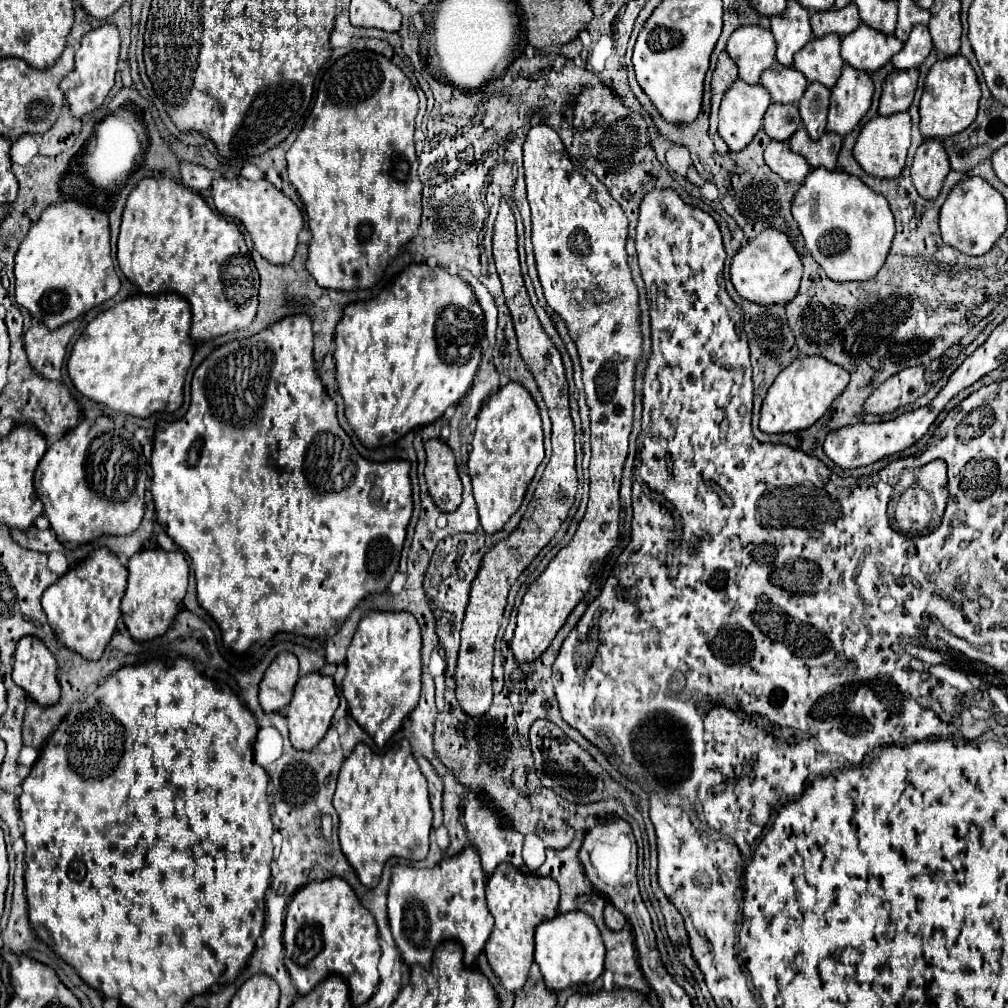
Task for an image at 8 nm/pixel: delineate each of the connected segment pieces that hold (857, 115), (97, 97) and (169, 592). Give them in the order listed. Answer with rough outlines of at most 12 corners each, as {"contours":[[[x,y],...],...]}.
{"contours":[[[844,65],[826,131],[846,135],[872,103],[868,73]],[[116,25],[82,37],[62,91],[74,117],[92,113],[114,87]],[[178,549],[128,561],[122,615],[134,641],[168,631],[188,569]]]}

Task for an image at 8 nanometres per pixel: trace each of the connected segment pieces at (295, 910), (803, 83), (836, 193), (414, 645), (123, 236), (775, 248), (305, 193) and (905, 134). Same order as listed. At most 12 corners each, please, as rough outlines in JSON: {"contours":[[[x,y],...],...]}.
{"contours":[[[344,879],[288,901],[284,963],[300,995],[380,983],[376,921]],[[772,63],[760,85],[774,103],[798,103],[808,81],[798,69]],[[814,167],[792,199],[832,281],[866,281],[896,235],[888,201]],[[370,609],[342,695],[382,747],[420,699],[420,627]],[[168,175],[130,193],[118,265],[180,293],[192,339],[246,329],[258,271],[236,223]],[[766,229],[730,265],[738,295],[760,305],[798,293],[802,261]],[[376,51],[322,75],[288,149],[320,287],[418,233],[418,95]],[[876,115],[856,139],[868,175],[894,179],[910,147],[910,115]]]}

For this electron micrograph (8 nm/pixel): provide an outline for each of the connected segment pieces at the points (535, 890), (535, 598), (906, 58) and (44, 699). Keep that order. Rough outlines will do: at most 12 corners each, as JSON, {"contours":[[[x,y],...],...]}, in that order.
{"contours":[[[498,865],[484,949],[508,991],[524,987],[536,925],[558,915],[558,883]],[[558,133],[524,143],[532,243],[592,419],[590,501],[528,587],[552,643],[620,537],[642,359],[628,219]],[[916,25],[902,51],[896,69],[918,69],[932,49],[926,25]],[[18,641],[12,679],[38,705],[60,699],[54,655]]]}

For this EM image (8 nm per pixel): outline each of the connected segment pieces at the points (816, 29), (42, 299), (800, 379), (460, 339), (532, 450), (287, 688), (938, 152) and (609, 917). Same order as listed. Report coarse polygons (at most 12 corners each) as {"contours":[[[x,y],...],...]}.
{"contours":[[[858,7],[812,13],[814,37],[844,37],[860,25]],[[50,205],[20,243],[18,305],[58,329],[112,299],[106,211]],[[798,357],[760,411],[760,431],[812,427],[850,373]],[[412,263],[336,325],[350,427],[384,447],[472,385],[470,285]],[[510,381],[478,413],[468,473],[502,529],[544,459],[538,405]],[[278,653],[260,681],[260,705],[282,711],[298,681],[298,659]],[[938,139],[914,155],[912,183],[922,199],[936,199],[948,157]],[[606,905],[608,929],[620,931],[626,917],[614,905]]]}

